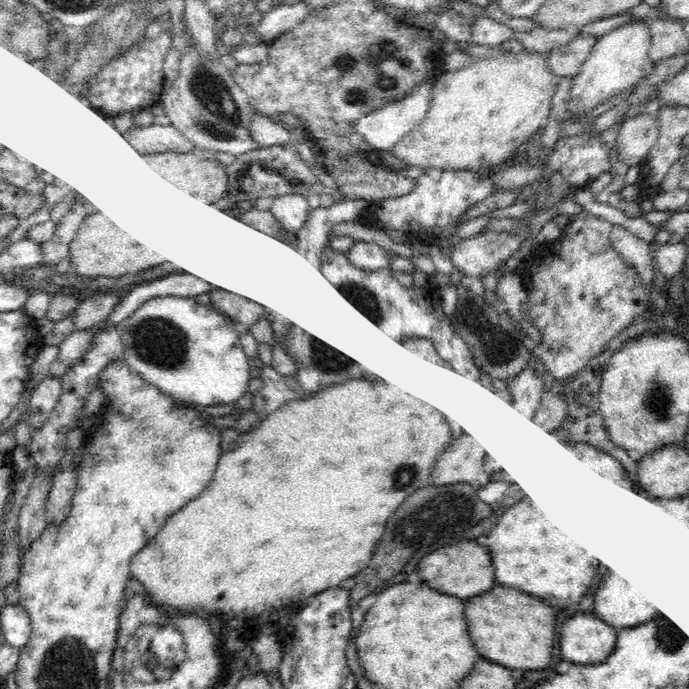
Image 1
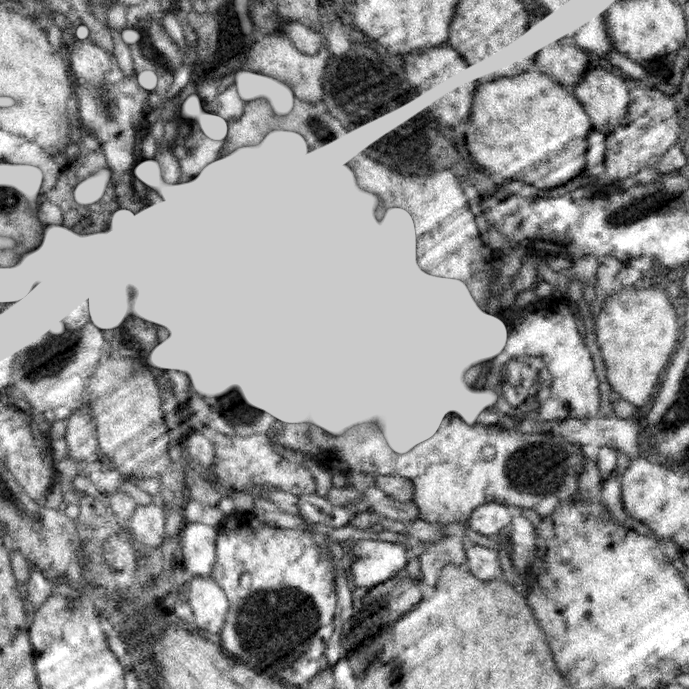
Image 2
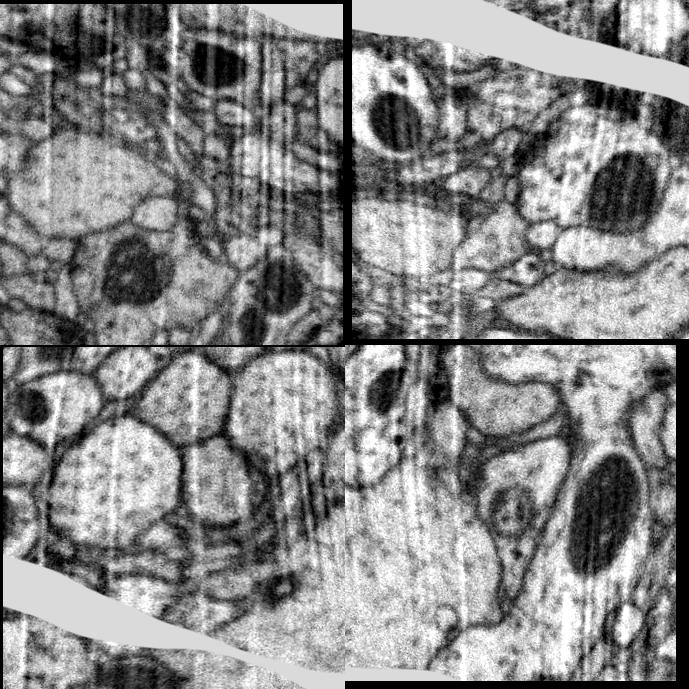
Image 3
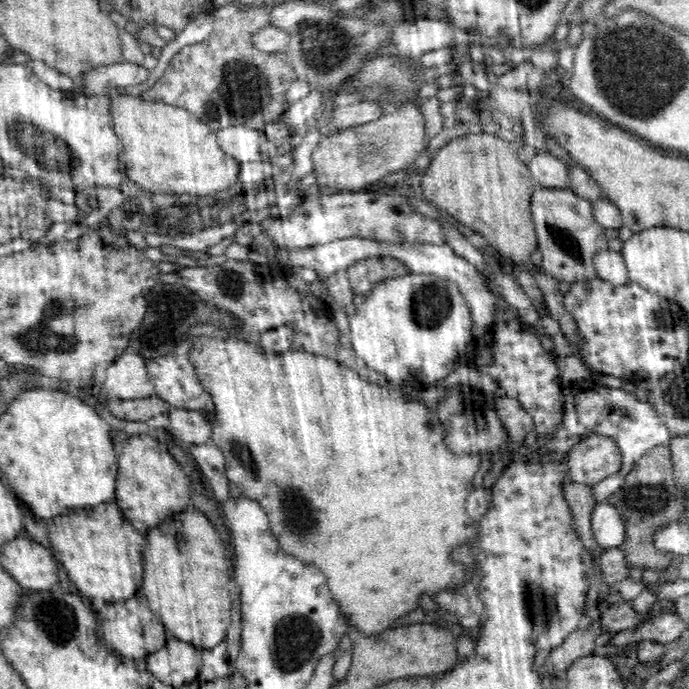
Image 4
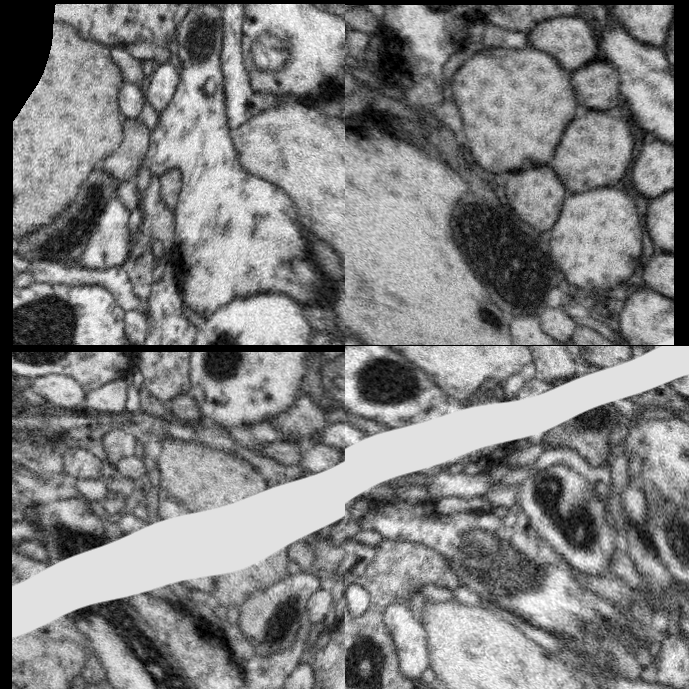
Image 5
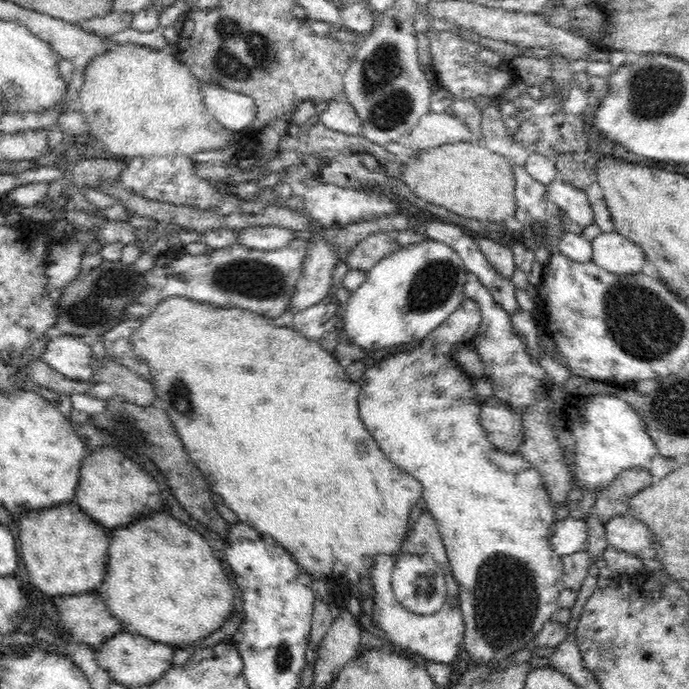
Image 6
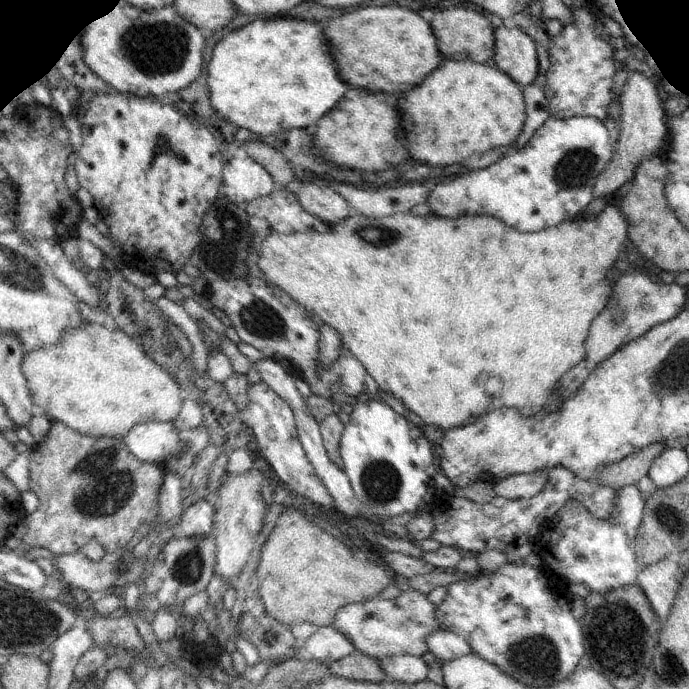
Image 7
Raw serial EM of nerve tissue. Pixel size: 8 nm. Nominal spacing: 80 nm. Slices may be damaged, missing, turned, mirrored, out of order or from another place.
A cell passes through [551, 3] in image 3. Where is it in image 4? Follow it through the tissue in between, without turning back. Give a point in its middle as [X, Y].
[513, 416]

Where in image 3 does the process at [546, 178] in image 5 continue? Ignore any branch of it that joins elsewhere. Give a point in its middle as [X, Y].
[216, 484]

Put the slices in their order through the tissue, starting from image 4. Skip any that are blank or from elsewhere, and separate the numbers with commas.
4, 7, 3, 6, 1, 2, 5

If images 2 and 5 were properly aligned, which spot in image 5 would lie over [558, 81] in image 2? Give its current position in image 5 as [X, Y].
[577, 90]

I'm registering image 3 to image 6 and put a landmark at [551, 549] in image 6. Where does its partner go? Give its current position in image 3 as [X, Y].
[615, 604]

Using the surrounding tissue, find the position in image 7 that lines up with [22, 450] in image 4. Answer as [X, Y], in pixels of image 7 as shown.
[238, 55]

